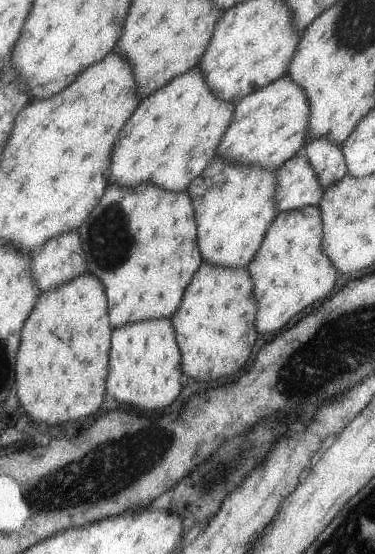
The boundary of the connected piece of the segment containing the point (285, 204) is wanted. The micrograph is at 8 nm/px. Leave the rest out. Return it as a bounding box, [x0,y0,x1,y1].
[276,152,325,214]

